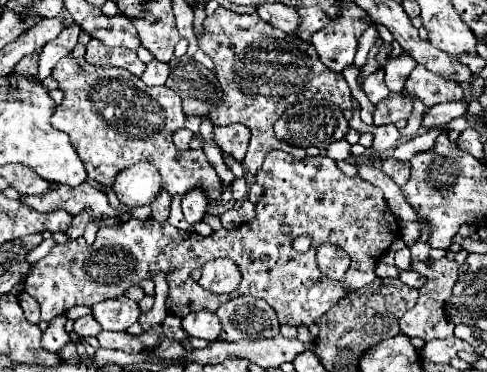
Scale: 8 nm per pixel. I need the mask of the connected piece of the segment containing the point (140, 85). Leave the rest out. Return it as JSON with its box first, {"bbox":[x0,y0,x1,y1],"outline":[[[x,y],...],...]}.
{"bbox":[52,55,220,201],"outline":[[[66,55],[58,61],[58,65],[52,71],[52,77],[58,81],[58,89],[64,93],[62,103],[56,107],[52,115],[52,125],[64,133],[70,135],[72,143],[78,149],[78,155],[86,167],[88,179],[100,185],[112,185],[116,175],[124,169],[130,167],[138,161],[150,161],[156,163],[160,175],[162,175],[162,187],[170,195],[184,195],[192,187],[202,187],[210,201],[220,197],[220,179],[212,165],[208,161],[202,149],[180,151],[172,143],[172,135],[176,129],[184,127],[186,113],[182,111],[182,99],[172,91],[166,89],[164,85],[160,87],[148,87],[140,77],[134,77],[126,73],[122,67],[96,67],[86,63],[84,59],[74,59],[72,55]]]}

